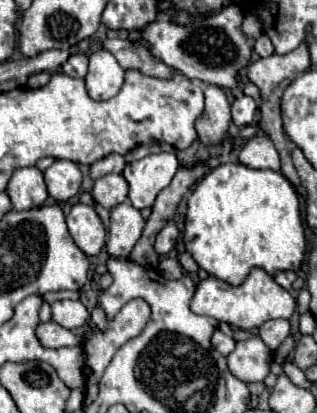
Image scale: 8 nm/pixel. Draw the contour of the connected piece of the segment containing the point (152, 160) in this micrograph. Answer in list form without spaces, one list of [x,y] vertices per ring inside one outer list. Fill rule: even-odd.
[[[175,153],[147,155],[139,161],[127,163],[123,177],[129,183],[131,205],[137,209],[151,207],[157,193],[171,183],[177,169],[179,169],[179,161]]]

